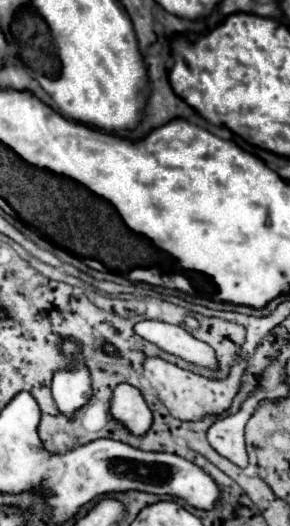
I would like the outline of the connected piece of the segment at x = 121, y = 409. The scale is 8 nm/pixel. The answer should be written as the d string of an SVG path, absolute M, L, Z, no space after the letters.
M120 383L114 389L110 413L136 435L146 433L152 425L152 411L148 409L140 389L130 383Z

